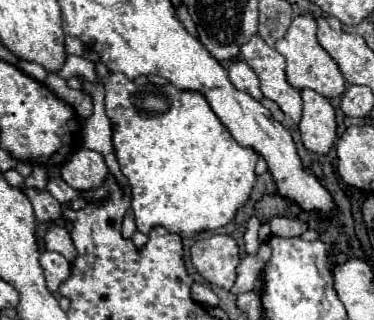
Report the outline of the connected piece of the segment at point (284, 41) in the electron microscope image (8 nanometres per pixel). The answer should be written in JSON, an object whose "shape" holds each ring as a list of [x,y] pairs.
{"shape":[[[296,16],[292,20],[288,32],[284,34],[284,38],[280,38],[276,42],[276,50],[286,58],[286,78],[294,88],[316,90],[318,94],[322,94],[328,100],[344,94],[346,80],[344,80],[340,68],[336,66],[336,62],[330,58],[330,54],[318,44],[316,20],[312,16]]]}

